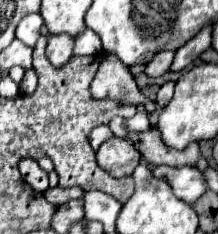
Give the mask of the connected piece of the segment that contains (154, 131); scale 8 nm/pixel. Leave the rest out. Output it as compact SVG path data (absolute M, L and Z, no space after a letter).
M150 128L146 132L130 132L128 142L134 144L134 148L142 154L142 158L146 158L152 166L158 164L168 164L168 166L194 166L200 158L200 148L196 142L188 144L184 150L176 150L170 146L164 146L162 138L160 138L160 130L158 128Z

